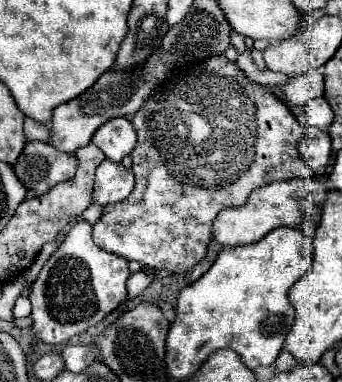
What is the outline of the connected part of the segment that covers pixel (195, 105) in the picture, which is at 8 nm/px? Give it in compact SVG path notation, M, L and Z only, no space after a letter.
M224 55L208 57L204 61L188 65L182 71L174 73L164 85L160 85L156 91L150 93L150 97L144 101L140 111L136 111L130 117L130 121L132 121L132 125L136 129L136 135L138 135L138 143L136 143L136 147L130 153L136 185L134 185L134 191L128 195L126 201L120 201L120 203L104 207L102 217L94 225L94 243L100 245L108 253L120 255L120 257L124 257L128 261L138 261L138 263L142 263L146 267L152 267L152 269L166 269L166 271L172 271L172 273L184 273L184 271L192 269L204 257L204 253L208 249L208 243L210 243L212 221L216 219L216 215L222 209L244 205L254 189L258 189L262 185L268 185L272 181L288 181L288 179L296 179L296 177L310 179L314 175L312 171L308 171L308 167L304 167L304 163L300 163L300 155L296 155L296 143L300 143L300 135L304 133L302 125L296 121L296 117L290 113L290 109L268 87L252 83L244 75L244 71L238 69L236 61L228 61Z

